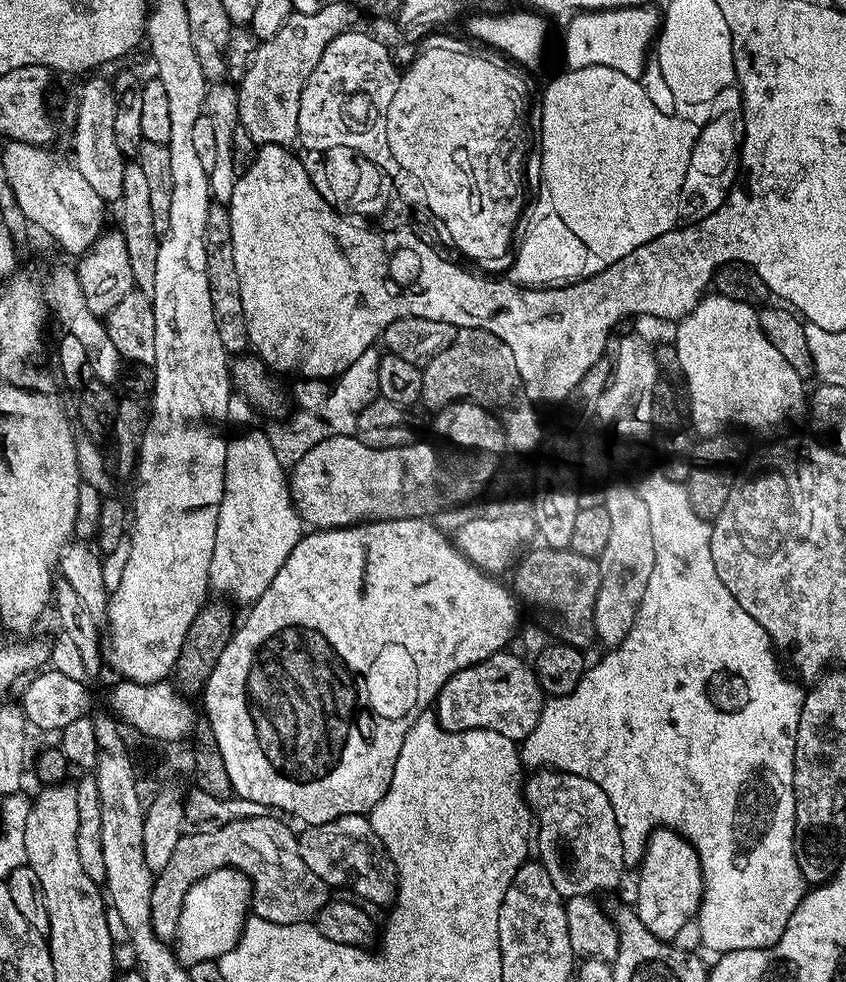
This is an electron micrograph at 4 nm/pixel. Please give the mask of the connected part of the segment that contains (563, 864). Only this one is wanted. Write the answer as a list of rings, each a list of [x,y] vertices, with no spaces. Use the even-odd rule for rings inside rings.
[[[544,766],[541,772],[536,772],[532,777],[525,779],[522,784],[522,791],[525,800],[528,801],[528,806],[532,810],[534,817],[534,844],[540,847],[540,855],[538,861],[546,868],[550,878],[553,879],[554,887],[558,890],[558,894],[563,898],[570,896],[590,896],[595,897],[596,892],[604,892],[607,888],[616,888],[620,884],[620,875],[626,871],[624,863],[624,855],[622,854],[622,838],[618,830],[618,818],[614,818],[614,806],[610,806],[610,798],[606,798],[606,794],[602,790],[602,786],[598,786],[588,776],[579,776],[573,772],[562,772],[559,768]]]

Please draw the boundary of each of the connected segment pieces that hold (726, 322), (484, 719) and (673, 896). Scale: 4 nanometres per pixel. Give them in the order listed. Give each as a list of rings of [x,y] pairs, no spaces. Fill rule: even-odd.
[[[719,294],[705,295],[701,300],[699,306],[684,317],[675,325],[676,337],[674,337],[674,343],[676,346],[676,353],[678,354],[678,362],[680,363],[680,372],[684,380],[688,383],[688,404],[686,400],[686,408],[690,413],[690,424],[697,428],[701,433],[701,437],[707,438],[709,436],[718,436],[727,433],[728,428],[749,428],[752,432],[761,432],[762,435],[768,436],[771,432],[784,432],[787,428],[792,428],[800,419],[805,419],[806,409],[810,404],[810,396],[806,391],[804,392],[804,384],[806,384],[805,377],[798,374],[798,370],[794,370],[794,366],[790,366],[790,362],[786,362],[786,358],[782,358],[782,350],[778,350],[778,346],[774,346],[774,342],[770,342],[770,338],[766,338],[766,334],[762,330],[760,325],[759,311],[753,305],[746,302],[734,302],[734,298],[726,298]]]
[[[505,650],[450,677],[436,695],[434,718],[447,732],[485,728],[522,742],[538,726],[545,699],[533,665]]]
[[[658,828],[648,837],[648,850],[638,865],[640,881],[636,884],[634,907],[642,926],[654,938],[675,941],[686,922],[697,919],[704,897],[704,871],[696,848],[685,836],[671,828]]]

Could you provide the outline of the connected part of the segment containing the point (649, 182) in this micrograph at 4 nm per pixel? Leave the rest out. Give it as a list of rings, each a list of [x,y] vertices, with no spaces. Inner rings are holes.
[[[592,65],[582,69],[567,69],[564,72],[547,86],[542,100],[542,178],[552,204],[551,211],[556,219],[564,222],[593,251],[596,258],[609,265],[633,253],[638,246],[645,245],[677,227],[680,220],[682,182],[685,181],[686,169],[693,154],[694,142],[700,136],[701,125],[688,118],[664,112],[652,100],[639,79],[628,77],[616,69]]]

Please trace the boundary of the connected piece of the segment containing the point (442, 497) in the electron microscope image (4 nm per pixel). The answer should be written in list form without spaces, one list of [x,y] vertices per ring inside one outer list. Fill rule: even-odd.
[[[471,400],[453,402],[447,408],[439,409],[436,416],[436,433],[432,440],[417,439],[414,444],[398,446],[397,448],[371,448],[366,446],[357,436],[335,436],[326,438],[326,442],[318,442],[314,450],[306,450],[302,458],[290,470],[290,491],[292,502],[297,512],[300,513],[301,521],[305,525],[311,526],[316,530],[325,528],[350,528],[357,524],[366,524],[370,520],[414,520],[417,518],[428,518],[437,512],[443,512],[449,508],[457,507],[461,504],[469,503],[480,491],[489,487],[490,481],[495,477],[501,467],[502,459],[500,455],[506,452],[506,441],[504,439],[504,429],[501,428],[499,419],[489,409],[482,404],[474,404]]]

